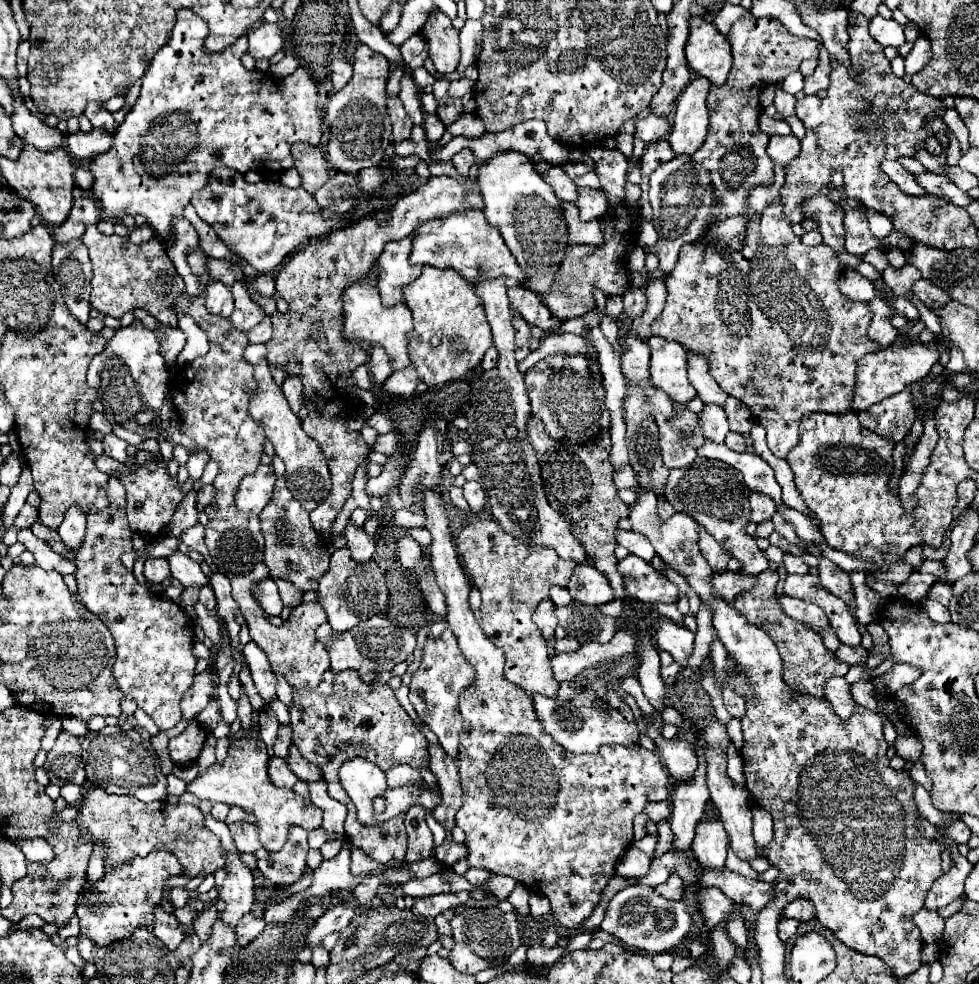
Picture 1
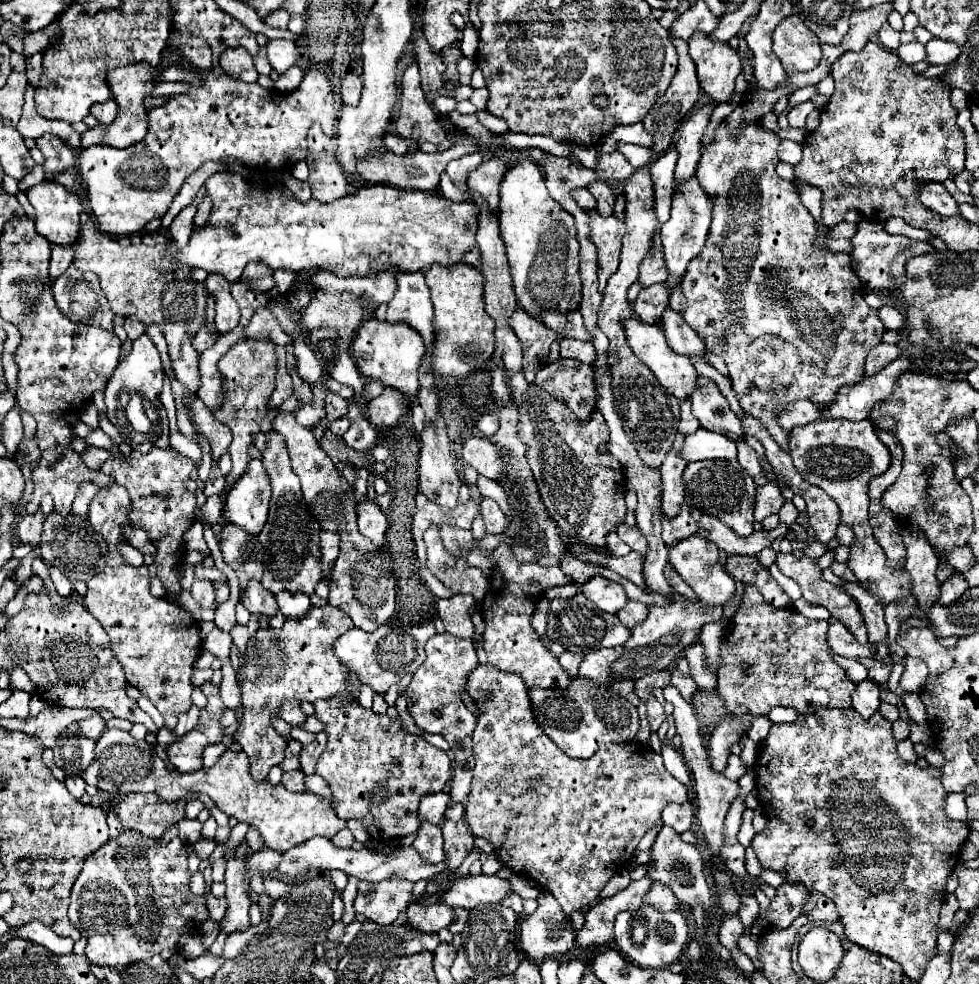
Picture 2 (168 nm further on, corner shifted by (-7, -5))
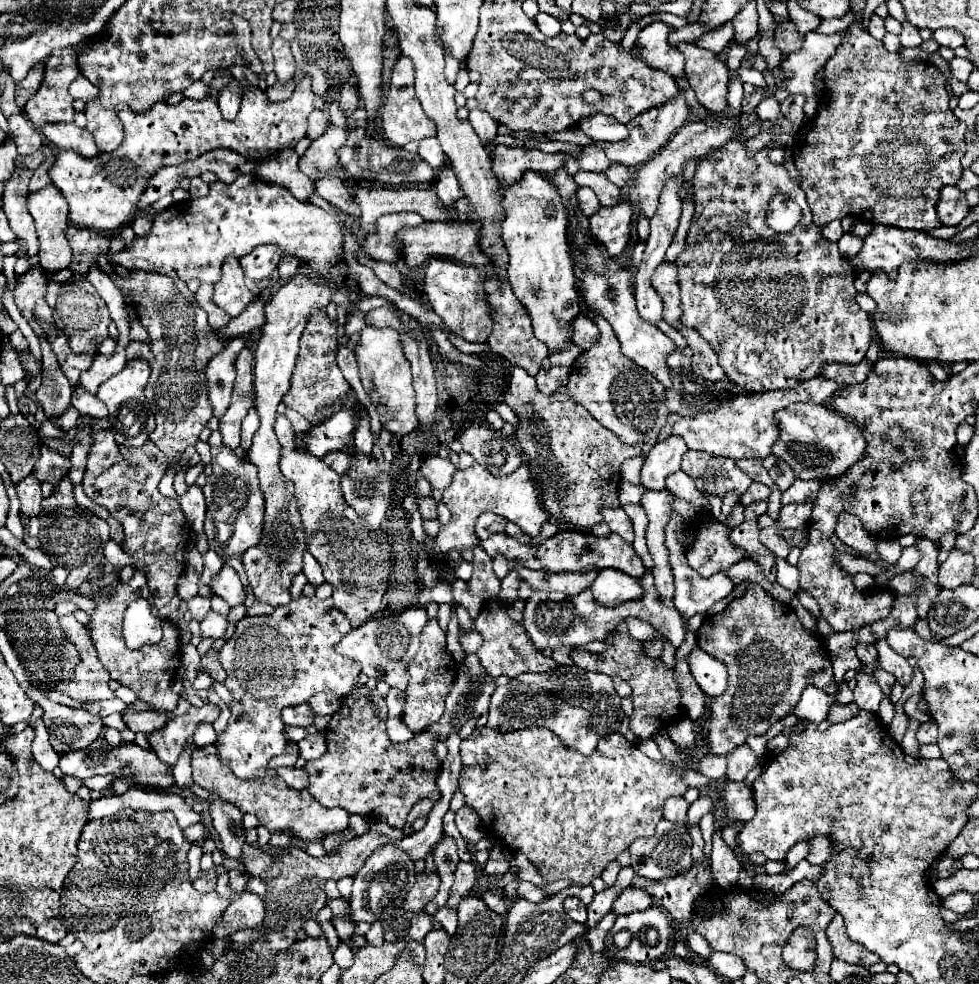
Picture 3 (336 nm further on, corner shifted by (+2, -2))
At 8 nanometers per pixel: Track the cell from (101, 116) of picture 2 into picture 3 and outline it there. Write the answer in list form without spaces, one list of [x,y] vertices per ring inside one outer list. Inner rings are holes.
[[[78,76],[72,84],[70,84],[70,96],[72,98],[80,98],[84,102],[90,102],[98,96],[98,88],[86,78],[86,76]]]

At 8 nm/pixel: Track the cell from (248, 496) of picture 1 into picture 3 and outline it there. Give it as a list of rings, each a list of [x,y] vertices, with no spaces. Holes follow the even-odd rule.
[[[228,446],[212,448],[210,474],[206,478],[206,484],[202,486],[202,492],[208,506],[204,532],[208,536],[210,550],[214,550],[222,560],[228,560],[242,556],[252,546],[258,546],[262,538],[264,498],[258,486],[254,464],[238,458]]]

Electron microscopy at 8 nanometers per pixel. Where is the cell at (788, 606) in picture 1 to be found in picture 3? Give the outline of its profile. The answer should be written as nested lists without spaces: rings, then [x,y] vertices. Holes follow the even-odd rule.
[[[858,644],[858,658],[870,668],[878,668],[878,652],[872,644]]]

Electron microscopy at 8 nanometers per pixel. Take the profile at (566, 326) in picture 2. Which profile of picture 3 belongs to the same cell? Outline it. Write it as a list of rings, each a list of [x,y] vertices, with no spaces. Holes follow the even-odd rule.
[[[578,314],[576,320],[570,324],[572,330],[572,340],[580,350],[588,350],[598,338],[600,338],[600,330],[594,324],[594,320],[586,314]]]

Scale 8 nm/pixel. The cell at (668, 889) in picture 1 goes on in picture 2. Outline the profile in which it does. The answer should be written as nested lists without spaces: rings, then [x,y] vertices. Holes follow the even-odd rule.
[[[655,881],[651,891],[645,895],[643,903],[649,903],[649,905],[653,905],[659,911],[675,911],[677,909],[677,899],[671,893],[669,885],[659,883],[659,881]]]

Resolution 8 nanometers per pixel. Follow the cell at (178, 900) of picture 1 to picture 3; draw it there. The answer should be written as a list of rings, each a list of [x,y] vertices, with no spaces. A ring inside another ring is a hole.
[[[192,844],[190,852],[188,852],[188,862],[190,862],[190,878],[196,880],[198,872],[200,872],[200,858],[202,858],[202,848],[198,844]]]

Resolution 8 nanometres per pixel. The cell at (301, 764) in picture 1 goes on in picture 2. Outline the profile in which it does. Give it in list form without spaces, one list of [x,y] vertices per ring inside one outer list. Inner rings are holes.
[[[321,731],[317,733],[315,741],[305,745],[301,749],[301,755],[299,755],[299,761],[301,761],[301,771],[305,775],[313,775],[315,773],[315,763],[317,763],[317,757],[320,757],[321,753],[326,749],[327,735]]]

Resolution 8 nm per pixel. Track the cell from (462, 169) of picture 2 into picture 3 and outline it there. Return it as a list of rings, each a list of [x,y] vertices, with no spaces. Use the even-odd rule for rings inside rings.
[[[448,166],[440,170],[440,176],[438,176],[438,182],[436,182],[434,190],[436,190],[442,206],[454,206],[454,202],[464,196],[452,168],[448,168]]]

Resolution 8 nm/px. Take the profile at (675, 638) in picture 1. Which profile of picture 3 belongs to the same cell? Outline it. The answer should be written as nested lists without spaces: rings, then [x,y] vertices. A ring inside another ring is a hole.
[[[696,646],[688,656],[688,664],[694,680],[700,684],[704,694],[718,696],[726,690],[726,678],[728,678],[726,666],[714,660],[714,656],[706,654],[702,648]]]

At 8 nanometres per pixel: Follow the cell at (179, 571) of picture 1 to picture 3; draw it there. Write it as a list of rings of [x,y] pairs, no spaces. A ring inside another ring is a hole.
[[[194,596],[192,600],[188,600],[188,610],[196,622],[202,622],[206,618],[206,614],[210,612],[210,598]]]

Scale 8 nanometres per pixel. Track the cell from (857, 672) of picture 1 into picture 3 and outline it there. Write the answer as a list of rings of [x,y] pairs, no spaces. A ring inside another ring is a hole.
[[[796,478],[792,482],[792,486],[782,494],[782,506],[790,504],[790,502],[814,502],[816,500],[816,494],[820,490],[820,484],[818,480],[800,480]]]

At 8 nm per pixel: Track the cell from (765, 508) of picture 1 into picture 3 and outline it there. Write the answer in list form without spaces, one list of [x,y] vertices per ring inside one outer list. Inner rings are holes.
[[[752,482],[752,486],[748,488],[748,492],[746,492],[744,498],[752,498],[750,502],[756,502],[756,500],[762,500],[762,498],[770,498],[770,494],[772,494],[772,490],[766,484]]]

